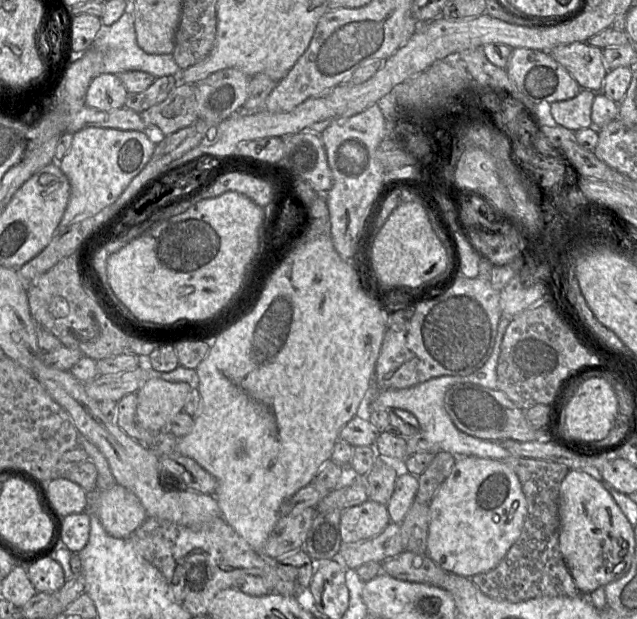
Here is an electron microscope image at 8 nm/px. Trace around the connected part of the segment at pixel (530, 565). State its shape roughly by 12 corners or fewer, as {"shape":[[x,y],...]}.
{"shape":[[510,457],[527,502],[501,562],[471,577],[521,602],[582,595],[559,547],[569,468]]}

